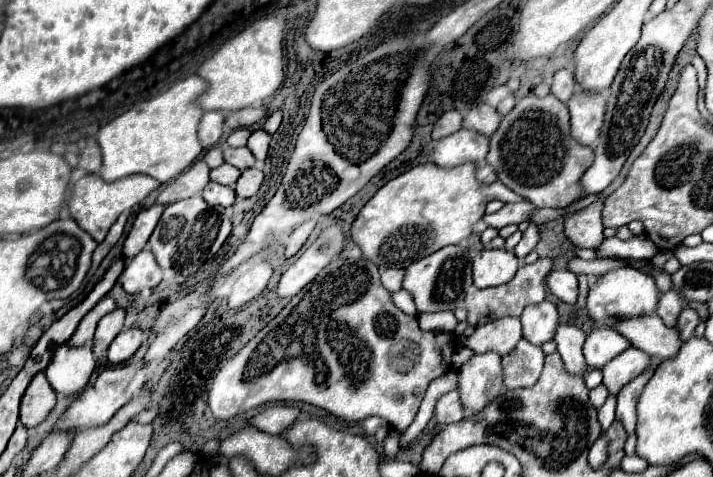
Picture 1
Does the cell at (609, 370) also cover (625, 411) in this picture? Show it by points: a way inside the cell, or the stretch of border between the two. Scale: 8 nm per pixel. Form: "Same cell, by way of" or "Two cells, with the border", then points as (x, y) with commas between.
Two cells, with the border (616, 395), (636, 376), (645, 373), (651, 367), (656, 368)

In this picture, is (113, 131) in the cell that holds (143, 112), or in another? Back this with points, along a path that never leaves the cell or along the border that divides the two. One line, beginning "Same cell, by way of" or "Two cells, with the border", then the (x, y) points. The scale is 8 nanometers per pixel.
Same cell, by way of (130, 120)

